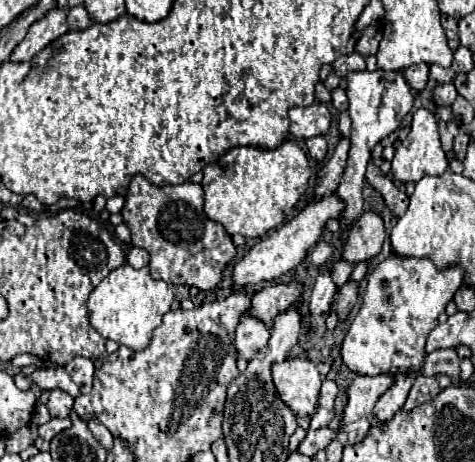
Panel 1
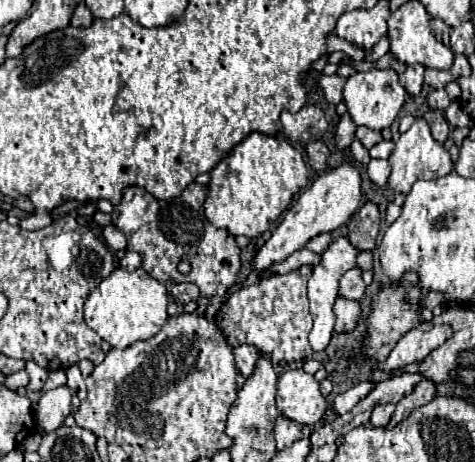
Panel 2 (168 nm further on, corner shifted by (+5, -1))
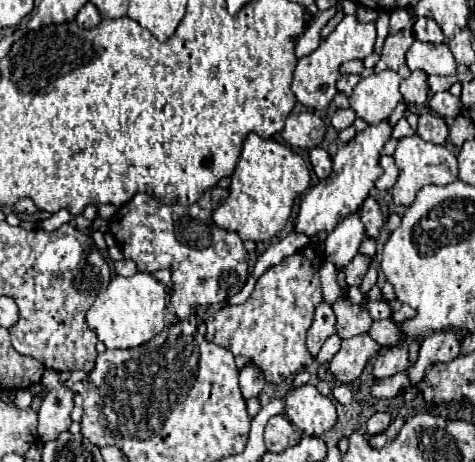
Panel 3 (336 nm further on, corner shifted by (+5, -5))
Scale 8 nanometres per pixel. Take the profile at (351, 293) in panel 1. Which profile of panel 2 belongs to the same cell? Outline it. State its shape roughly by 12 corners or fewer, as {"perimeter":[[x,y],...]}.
{"perimeter":[[346,271],[340,279],[340,295],[358,299],[366,291],[362,271]]}

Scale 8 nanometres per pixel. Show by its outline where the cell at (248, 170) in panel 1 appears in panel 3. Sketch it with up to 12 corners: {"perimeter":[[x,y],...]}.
{"perimeter":[[250,133],[214,209],[220,229],[272,239],[310,171],[288,145]]}

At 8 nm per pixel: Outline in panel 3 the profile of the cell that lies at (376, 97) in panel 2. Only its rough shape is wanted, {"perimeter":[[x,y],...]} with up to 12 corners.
{"perimeter":[[396,71],[364,77],[350,109],[368,125],[388,119],[402,101]]}

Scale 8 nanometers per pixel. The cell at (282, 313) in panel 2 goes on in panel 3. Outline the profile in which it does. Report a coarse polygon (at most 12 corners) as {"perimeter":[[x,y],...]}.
{"perimeter":[[312,247],[270,267],[206,339],[268,383],[308,367],[322,301]]}

